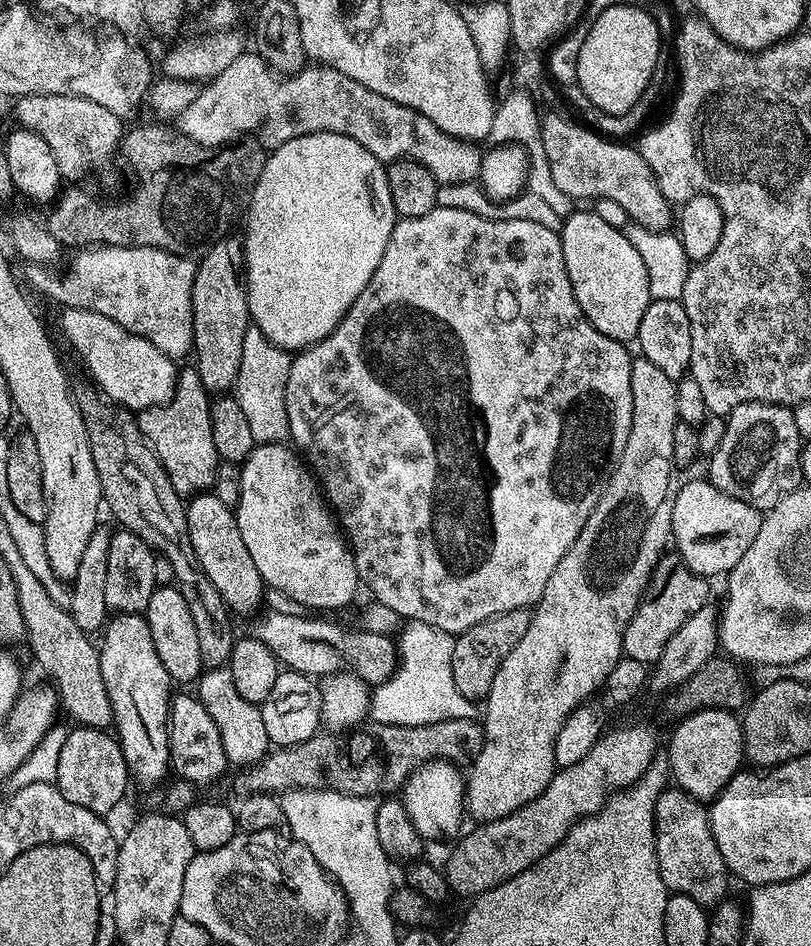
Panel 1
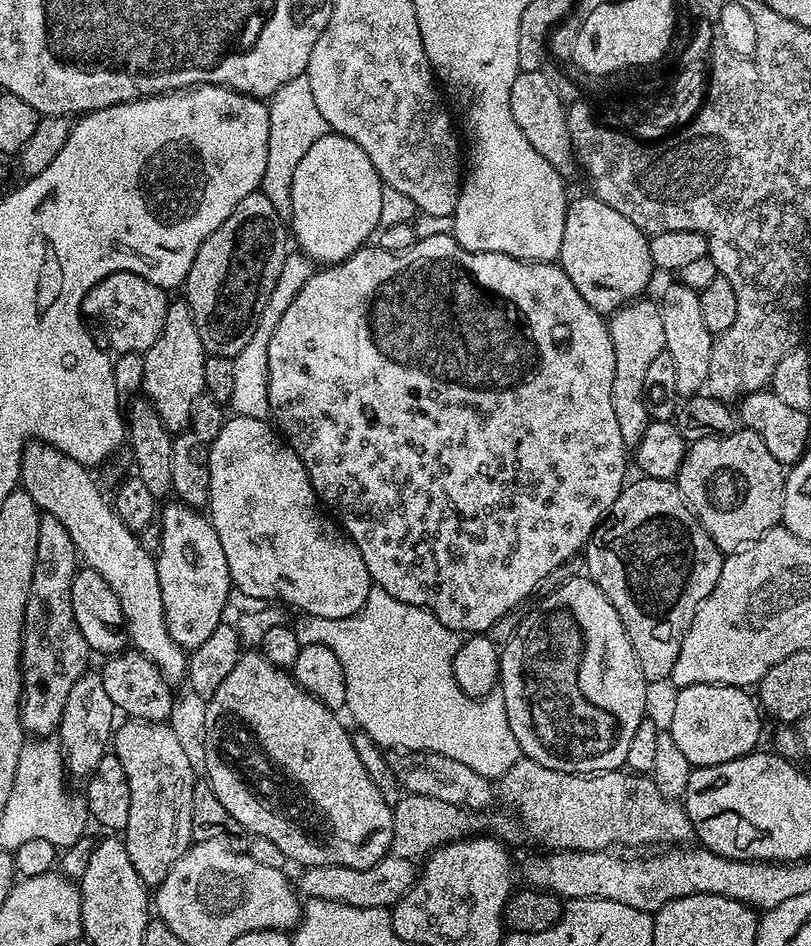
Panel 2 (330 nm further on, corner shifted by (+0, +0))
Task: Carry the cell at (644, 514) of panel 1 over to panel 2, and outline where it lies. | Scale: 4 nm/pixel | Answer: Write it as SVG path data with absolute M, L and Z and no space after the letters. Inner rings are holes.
M641 298L611 313L607 326L614 346L614 418L618 418L618 430L625 449L634 450L638 442L642 442L642 434L646 434L649 422L642 385L651 360L665 352L666 333L662 331L662 314L653 301L651 304L648 298Z

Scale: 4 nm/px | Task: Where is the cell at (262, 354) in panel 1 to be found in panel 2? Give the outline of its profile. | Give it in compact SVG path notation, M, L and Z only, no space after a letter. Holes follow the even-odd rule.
M299 250L289 251L288 257L282 262L282 271L278 273L278 282L274 282L274 290L270 290L270 298L266 298L266 307L262 310L262 318L258 318L258 326L250 337L250 342L246 342L246 346L242 346L242 350L238 350L238 354L232 357L234 362L234 394L230 401L230 408L235 415L245 416L246 418L258 418L259 420L268 420L271 417L270 394L268 393L270 338L274 338L274 330L278 330L278 322L282 322L282 314L286 314L290 302L294 302L294 298L298 298L302 286L306 286L306 282L310 282L310 278L316 271L318 271L316 261L310 259L305 252Z

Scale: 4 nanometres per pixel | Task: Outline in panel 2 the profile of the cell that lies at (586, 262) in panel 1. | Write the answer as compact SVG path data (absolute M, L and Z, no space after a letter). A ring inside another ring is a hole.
M594 194L587 195L575 197L568 205L558 263L595 312L611 314L647 293L654 275L649 237L614 206L606 206Z

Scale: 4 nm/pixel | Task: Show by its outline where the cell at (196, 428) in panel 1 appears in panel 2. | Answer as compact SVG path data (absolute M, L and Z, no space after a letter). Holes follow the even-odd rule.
M173 299L166 310L166 322L162 334L154 346L143 353L144 392L143 395L154 406L158 418L165 428L173 434L179 434L188 428L194 402L205 395L202 366L206 355L202 338L198 338L198 326L194 326L194 314L187 299Z

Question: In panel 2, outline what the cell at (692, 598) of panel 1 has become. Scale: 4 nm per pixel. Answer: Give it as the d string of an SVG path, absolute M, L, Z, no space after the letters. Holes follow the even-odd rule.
M649 476L639 479L633 484L632 481L625 483L611 512L592 533L582 555L588 579L596 583L598 590L610 598L610 606L618 610L618 618L622 618L622 626L630 638L630 646L634 646L634 654L645 680L667 681L674 670L674 662L678 662L682 638L686 638L690 622L694 622L696 607L708 597L710 590L714 590L718 574L722 574L725 553L700 525L699 518L688 507L675 480Z

